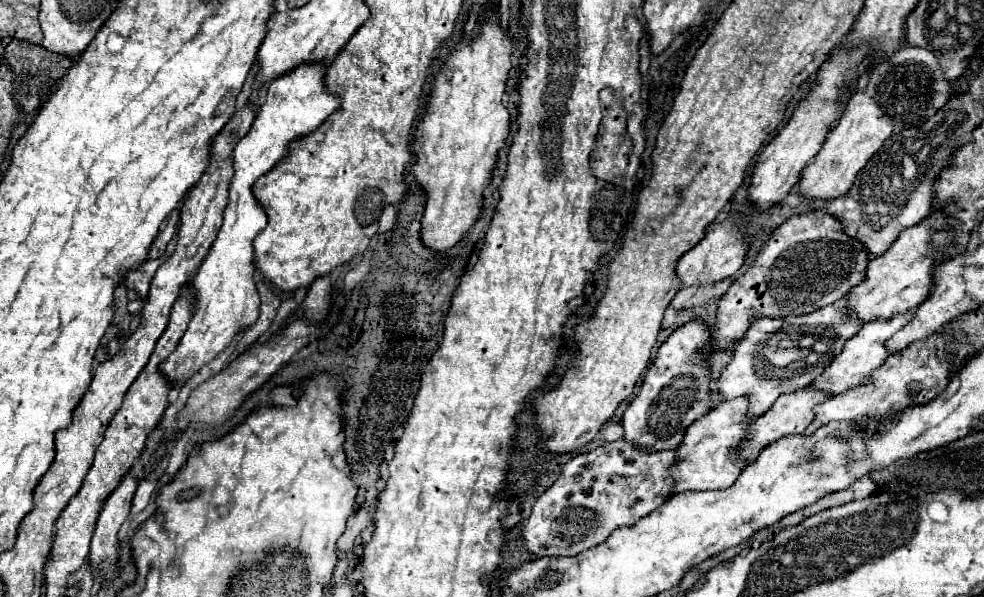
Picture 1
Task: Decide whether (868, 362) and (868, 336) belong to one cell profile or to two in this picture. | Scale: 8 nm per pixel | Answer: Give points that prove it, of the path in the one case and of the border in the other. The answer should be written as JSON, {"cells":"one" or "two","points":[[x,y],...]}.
{"cells":"one","points":[[865,349]]}

